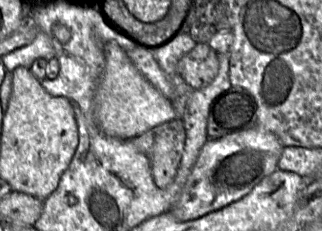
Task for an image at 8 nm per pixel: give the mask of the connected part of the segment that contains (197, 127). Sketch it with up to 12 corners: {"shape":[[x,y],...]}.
{"shape":[[229,53],[206,87],[191,92],[182,117],[186,139],[176,176],[180,193],[209,140],[211,104],[232,87]]}

